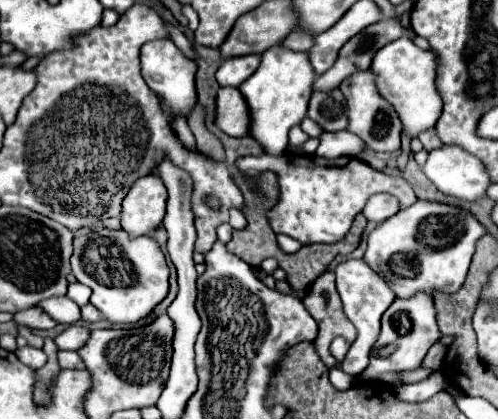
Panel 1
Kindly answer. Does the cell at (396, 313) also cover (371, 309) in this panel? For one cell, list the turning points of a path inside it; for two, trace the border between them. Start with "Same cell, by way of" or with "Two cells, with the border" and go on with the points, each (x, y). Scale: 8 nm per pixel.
Two cells, with the border (364, 371), (369, 365), (370, 351), (381, 333), (382, 315), (392, 305), (395, 298)

